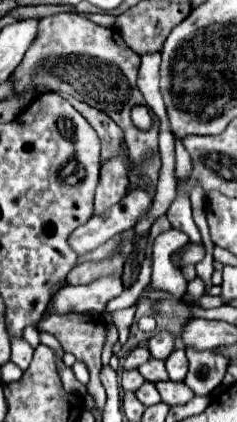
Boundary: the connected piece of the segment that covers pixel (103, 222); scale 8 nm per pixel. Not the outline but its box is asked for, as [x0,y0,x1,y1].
[69,191,151,255]

